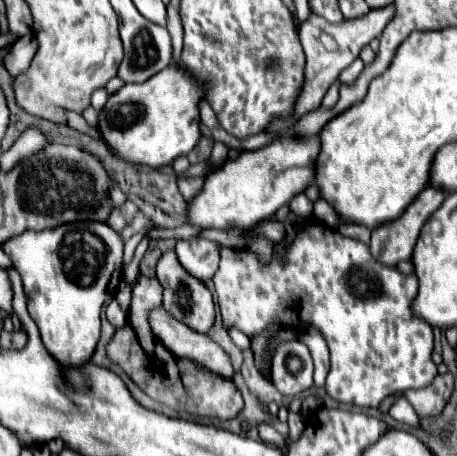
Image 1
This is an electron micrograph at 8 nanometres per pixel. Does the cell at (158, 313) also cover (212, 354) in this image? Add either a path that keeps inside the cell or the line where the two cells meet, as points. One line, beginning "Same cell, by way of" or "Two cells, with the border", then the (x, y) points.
Same cell, by way of (178, 328)

